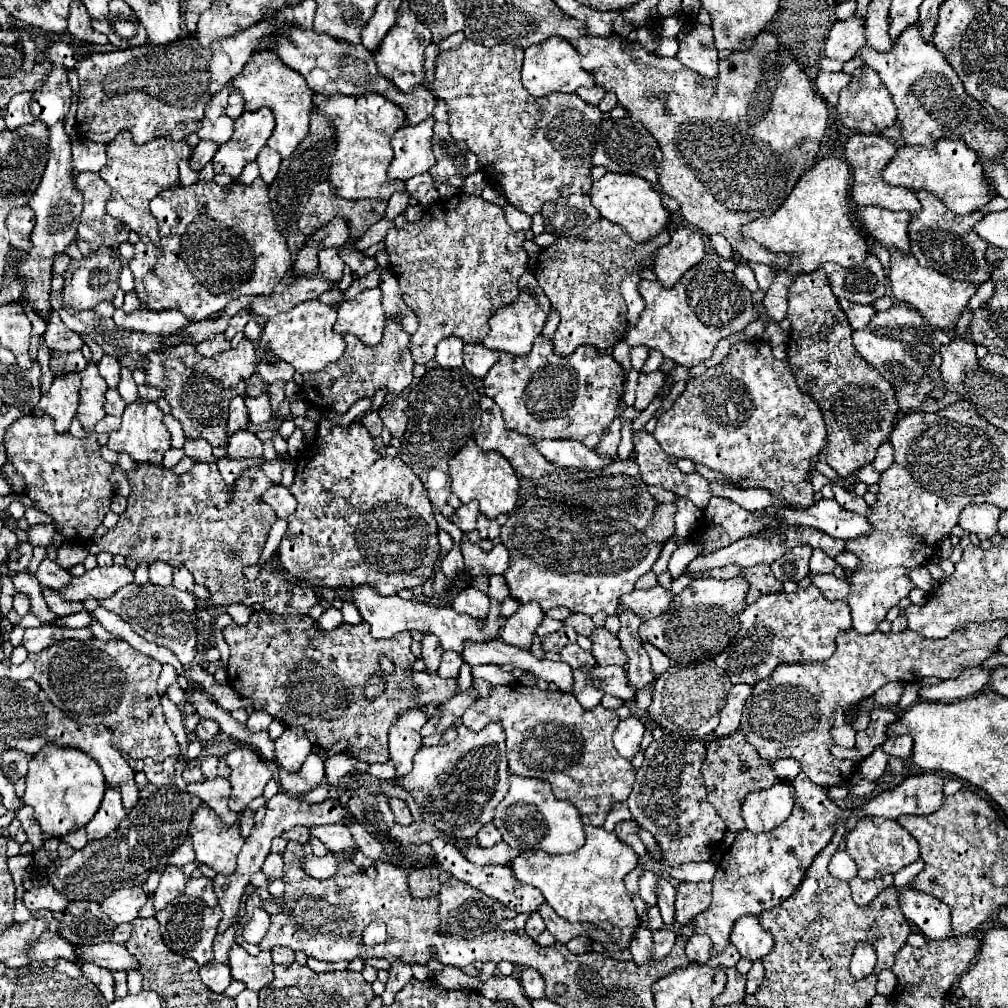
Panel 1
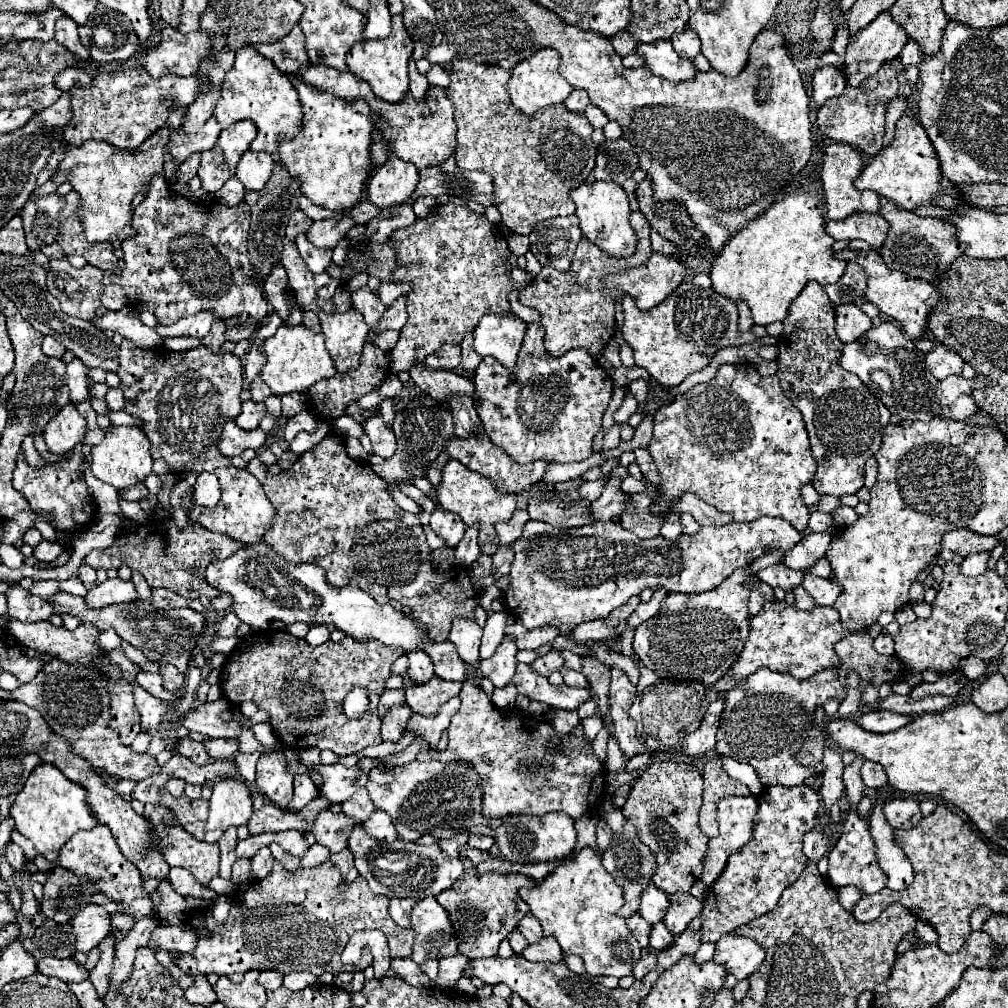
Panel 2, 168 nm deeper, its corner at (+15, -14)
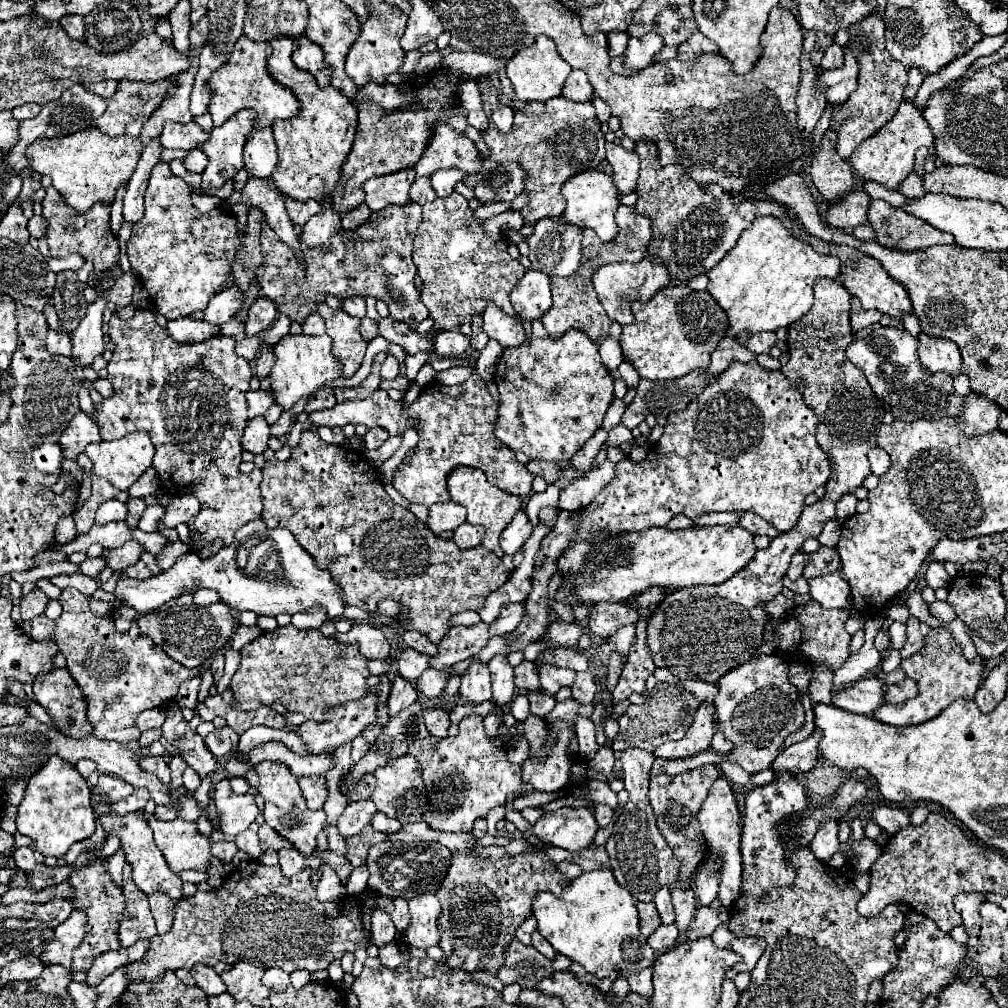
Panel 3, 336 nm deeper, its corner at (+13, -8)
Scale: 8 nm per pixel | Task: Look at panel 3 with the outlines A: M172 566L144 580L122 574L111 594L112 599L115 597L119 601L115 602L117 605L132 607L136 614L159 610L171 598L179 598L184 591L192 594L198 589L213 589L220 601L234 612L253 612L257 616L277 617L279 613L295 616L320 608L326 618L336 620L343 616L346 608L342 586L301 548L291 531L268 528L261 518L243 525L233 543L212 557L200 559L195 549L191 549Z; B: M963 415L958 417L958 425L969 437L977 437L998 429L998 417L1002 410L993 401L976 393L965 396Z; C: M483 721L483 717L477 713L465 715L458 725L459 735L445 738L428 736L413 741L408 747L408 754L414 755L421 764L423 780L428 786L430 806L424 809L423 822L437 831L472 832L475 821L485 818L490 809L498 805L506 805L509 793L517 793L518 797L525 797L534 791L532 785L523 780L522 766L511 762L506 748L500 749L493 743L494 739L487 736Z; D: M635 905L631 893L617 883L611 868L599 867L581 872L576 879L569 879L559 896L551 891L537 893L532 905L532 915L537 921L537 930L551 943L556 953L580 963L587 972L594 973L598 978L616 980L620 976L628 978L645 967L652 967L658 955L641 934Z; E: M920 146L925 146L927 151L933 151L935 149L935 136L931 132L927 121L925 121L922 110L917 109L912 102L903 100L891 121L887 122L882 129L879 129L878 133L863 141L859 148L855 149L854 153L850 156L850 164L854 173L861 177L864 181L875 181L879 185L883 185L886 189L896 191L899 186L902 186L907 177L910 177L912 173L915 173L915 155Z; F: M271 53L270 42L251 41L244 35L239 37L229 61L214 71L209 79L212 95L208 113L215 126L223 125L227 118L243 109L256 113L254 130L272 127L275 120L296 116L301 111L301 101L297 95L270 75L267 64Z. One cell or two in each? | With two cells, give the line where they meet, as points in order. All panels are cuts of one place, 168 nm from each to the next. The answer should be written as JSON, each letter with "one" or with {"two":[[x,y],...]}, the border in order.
{"A":"one","B":"one","C":"one","D":"one","E":"one","F":"one"}

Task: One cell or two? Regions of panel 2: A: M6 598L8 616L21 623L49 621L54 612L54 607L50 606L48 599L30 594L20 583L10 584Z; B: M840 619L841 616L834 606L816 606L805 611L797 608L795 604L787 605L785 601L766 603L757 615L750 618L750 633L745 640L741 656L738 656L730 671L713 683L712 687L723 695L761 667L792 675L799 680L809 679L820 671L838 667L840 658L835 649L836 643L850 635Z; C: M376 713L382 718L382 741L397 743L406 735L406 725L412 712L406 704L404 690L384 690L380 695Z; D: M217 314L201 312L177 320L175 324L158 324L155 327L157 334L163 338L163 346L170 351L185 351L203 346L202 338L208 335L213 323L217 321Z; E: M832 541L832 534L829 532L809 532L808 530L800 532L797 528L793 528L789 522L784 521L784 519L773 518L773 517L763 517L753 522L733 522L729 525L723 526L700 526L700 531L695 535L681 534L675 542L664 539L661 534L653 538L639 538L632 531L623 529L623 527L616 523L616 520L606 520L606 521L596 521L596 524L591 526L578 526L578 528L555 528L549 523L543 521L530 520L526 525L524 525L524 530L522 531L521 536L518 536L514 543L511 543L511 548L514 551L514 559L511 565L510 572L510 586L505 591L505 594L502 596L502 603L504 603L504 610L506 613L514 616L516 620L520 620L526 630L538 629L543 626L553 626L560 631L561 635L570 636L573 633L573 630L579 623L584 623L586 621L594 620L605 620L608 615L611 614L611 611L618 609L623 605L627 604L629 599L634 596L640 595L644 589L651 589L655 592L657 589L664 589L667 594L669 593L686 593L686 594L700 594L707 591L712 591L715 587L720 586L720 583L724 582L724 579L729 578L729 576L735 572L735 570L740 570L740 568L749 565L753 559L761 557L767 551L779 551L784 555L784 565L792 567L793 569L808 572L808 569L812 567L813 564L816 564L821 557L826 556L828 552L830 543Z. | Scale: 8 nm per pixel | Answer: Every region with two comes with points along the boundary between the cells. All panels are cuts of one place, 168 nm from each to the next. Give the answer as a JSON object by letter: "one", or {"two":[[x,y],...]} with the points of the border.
{"A":"one","B":"one","C":{"two":[[405,704],[398,703],[393,705],[381,717]]},"D":{"two":[[163,338],[165,336],[189,335],[201,339]]},"E":{"two":[[808,532],[791,547],[782,552]]}}

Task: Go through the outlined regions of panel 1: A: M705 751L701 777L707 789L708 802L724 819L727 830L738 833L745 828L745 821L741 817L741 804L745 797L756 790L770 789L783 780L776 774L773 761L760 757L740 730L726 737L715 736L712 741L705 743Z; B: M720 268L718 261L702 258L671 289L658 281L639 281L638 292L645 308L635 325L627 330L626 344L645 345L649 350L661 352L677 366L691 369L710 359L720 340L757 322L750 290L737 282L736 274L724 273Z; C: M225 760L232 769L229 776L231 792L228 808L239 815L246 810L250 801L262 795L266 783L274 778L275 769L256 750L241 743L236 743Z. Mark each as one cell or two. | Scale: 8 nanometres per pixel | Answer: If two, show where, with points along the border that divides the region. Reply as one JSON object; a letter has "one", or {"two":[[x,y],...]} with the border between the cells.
{"A":"one","B":"one","C":"one"}

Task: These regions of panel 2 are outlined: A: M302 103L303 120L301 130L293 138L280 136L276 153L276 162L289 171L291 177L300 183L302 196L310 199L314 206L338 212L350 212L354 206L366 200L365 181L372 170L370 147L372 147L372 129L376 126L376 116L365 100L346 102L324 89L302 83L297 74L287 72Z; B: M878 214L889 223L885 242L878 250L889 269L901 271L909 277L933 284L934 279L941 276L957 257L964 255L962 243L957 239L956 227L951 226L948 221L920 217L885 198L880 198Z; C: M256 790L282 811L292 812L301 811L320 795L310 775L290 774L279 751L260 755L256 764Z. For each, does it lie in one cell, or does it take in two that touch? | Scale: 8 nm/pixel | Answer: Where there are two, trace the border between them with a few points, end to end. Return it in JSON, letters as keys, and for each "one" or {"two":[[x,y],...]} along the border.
{"A":"one","B":"one","C":{"two":[[294,776],[293,795],[287,805],[288,809]]}}

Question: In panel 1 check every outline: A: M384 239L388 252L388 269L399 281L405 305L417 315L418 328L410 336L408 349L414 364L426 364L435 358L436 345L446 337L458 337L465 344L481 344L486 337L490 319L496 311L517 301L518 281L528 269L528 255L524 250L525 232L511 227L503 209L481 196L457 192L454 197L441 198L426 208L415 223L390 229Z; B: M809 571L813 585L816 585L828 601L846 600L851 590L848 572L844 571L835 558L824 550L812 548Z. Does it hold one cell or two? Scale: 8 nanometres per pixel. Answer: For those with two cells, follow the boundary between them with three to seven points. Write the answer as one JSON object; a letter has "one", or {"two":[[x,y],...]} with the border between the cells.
{"A":"one","B":{"two":[[810,575],[812,573],[830,573],[840,579],[847,579]]}}

